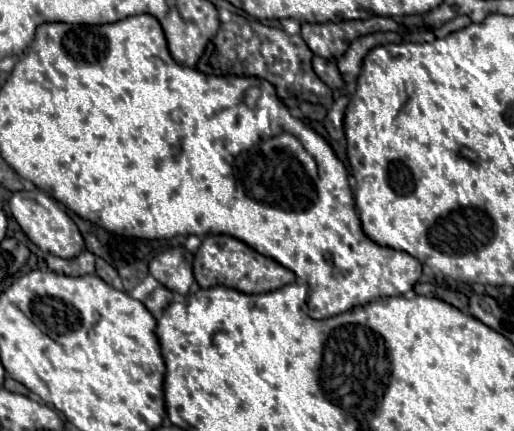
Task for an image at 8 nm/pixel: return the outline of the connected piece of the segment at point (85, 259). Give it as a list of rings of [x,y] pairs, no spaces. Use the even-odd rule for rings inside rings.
[[[84,249],[74,259],[62,259],[62,257],[56,257],[56,255],[48,255],[46,263],[52,271],[64,273],[64,275],[74,275],[76,277],[76,275],[94,273],[94,253],[90,253],[88,249]]]

